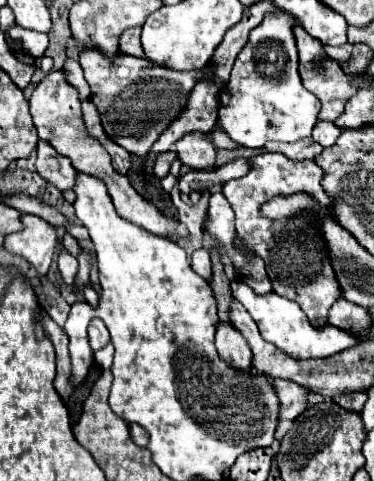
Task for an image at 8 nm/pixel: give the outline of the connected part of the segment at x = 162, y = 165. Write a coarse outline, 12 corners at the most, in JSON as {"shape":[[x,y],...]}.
{"shape":[[173,151],[161,153],[155,161],[155,177],[169,175],[171,163],[177,159]]}

